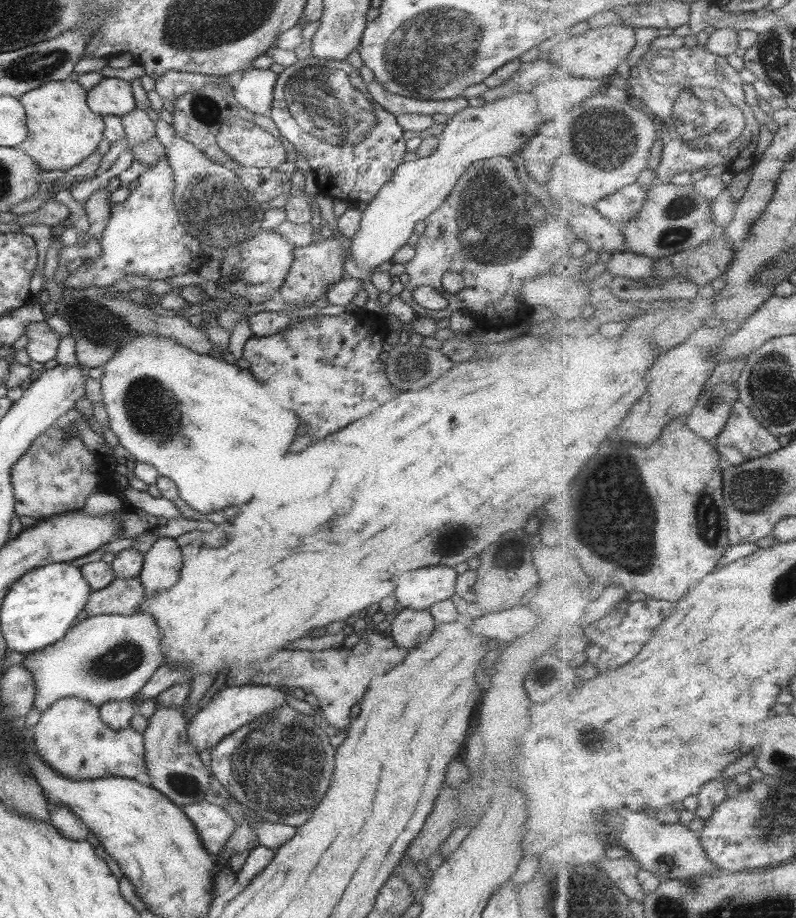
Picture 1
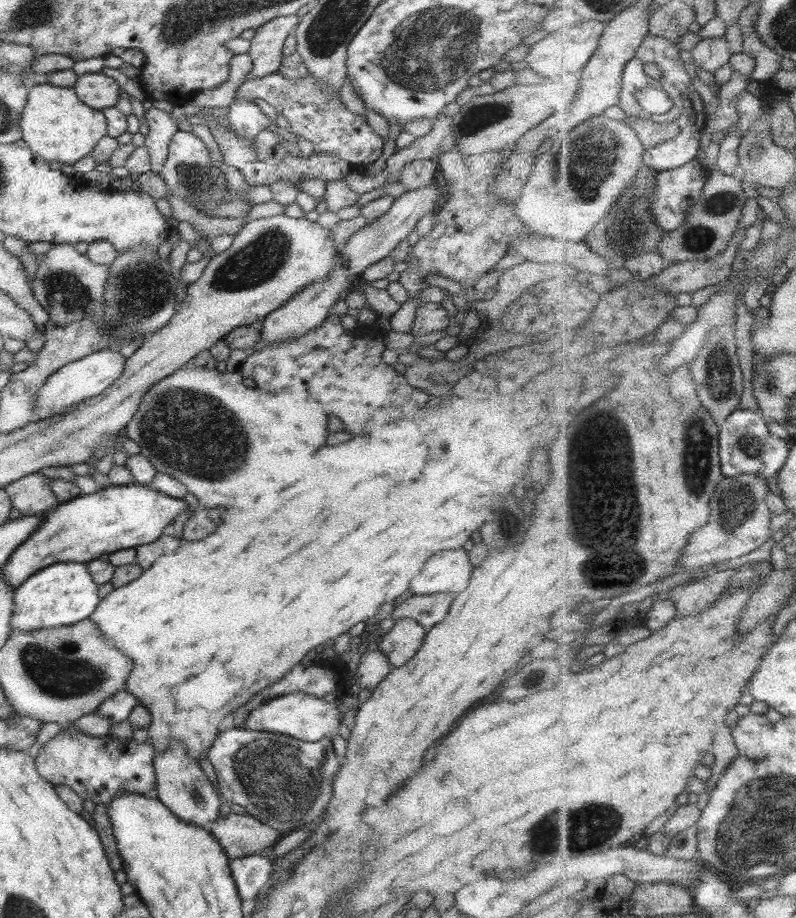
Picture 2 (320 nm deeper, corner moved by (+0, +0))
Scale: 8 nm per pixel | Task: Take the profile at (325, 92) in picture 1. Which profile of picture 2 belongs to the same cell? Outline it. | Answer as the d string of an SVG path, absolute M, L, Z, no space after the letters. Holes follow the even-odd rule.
M278 72L254 78L237 88L234 101L237 98L249 102L261 98L273 106L278 115L286 118L294 134L311 142L313 153L336 156L339 160L355 165L355 168L372 163L382 154L384 140L371 130L365 118L347 111L340 102L338 92L332 92L326 86L318 86L309 74L301 80L289 80Z

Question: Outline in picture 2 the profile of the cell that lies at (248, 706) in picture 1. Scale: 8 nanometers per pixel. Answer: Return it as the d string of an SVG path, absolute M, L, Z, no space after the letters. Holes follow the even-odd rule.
M289 693L268 700L252 710L242 727L252 731L277 732L303 742L317 742L324 736L331 738L337 734L341 718L342 714L334 703L325 702L322 697L314 697L309 693Z

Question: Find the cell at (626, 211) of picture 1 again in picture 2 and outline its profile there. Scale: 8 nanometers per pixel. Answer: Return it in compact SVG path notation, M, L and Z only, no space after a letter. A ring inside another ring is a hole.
M697 158L679 168L658 173L656 176L656 195L652 198L650 211L663 230L675 231L684 224L686 218L688 218L690 208L704 194L709 173L710 171Z

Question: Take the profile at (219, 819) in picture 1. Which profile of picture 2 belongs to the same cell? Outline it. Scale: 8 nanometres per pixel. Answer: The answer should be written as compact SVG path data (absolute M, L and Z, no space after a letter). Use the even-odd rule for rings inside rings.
M229 812L208 826L210 834L228 859L267 854L284 836L284 832L261 824L254 816Z

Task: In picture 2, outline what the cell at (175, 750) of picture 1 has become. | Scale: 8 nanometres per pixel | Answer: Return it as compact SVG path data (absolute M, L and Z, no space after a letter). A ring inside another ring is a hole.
M175 740L165 752L154 755L153 772L155 772L157 800L179 821L201 828L208 827L215 822L219 816L220 798L200 766L193 759L189 759L184 746L178 740Z

